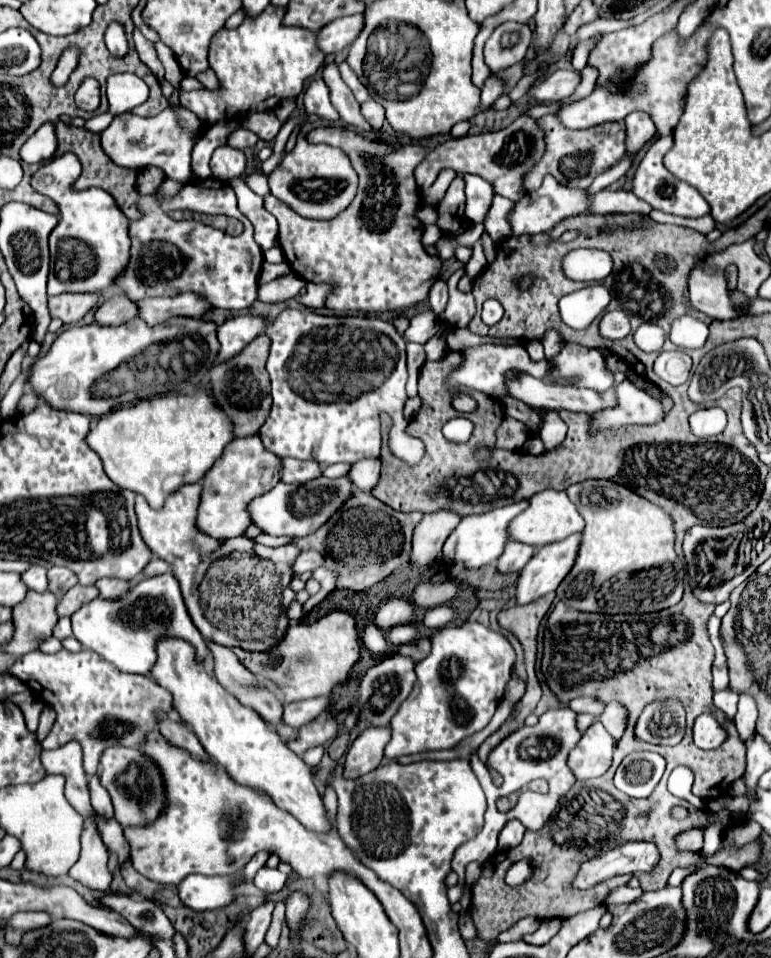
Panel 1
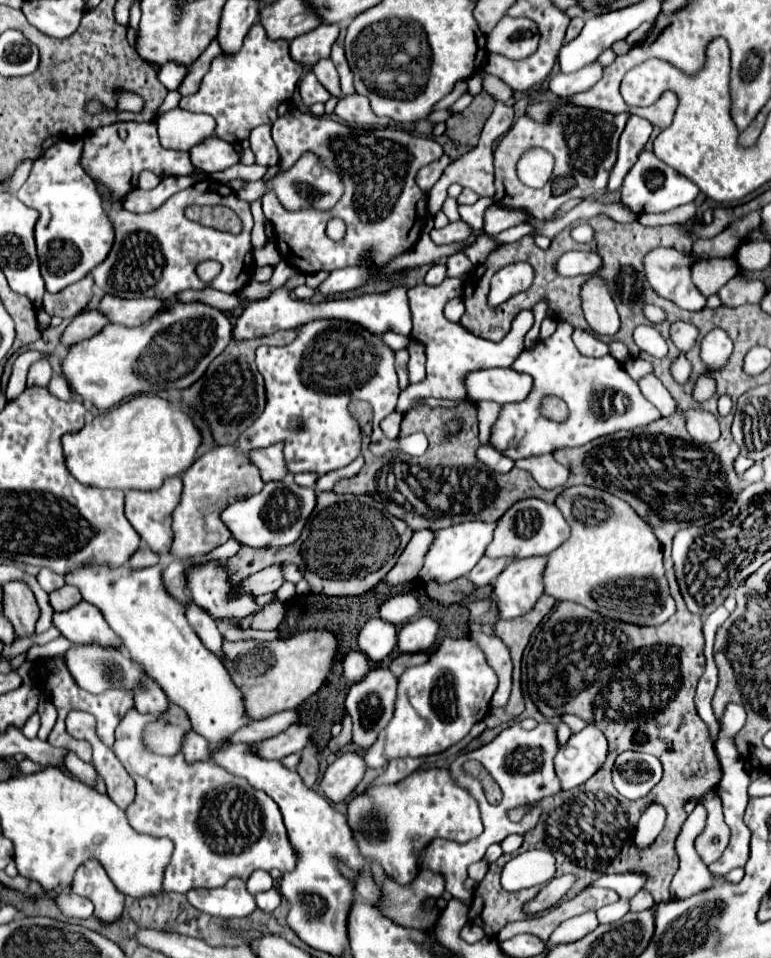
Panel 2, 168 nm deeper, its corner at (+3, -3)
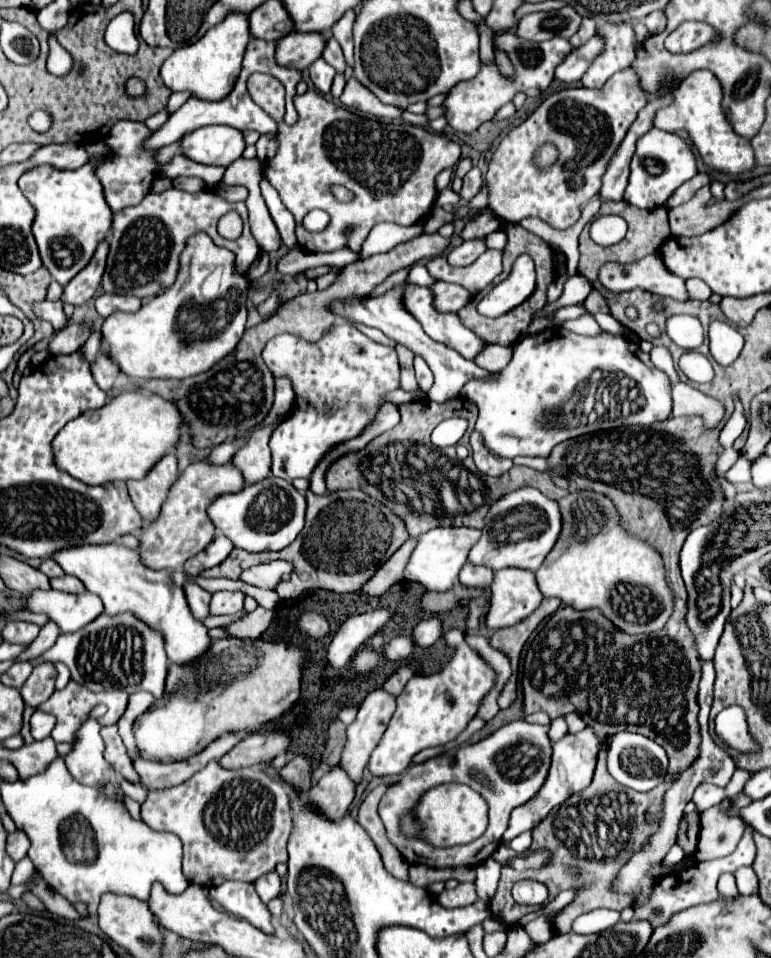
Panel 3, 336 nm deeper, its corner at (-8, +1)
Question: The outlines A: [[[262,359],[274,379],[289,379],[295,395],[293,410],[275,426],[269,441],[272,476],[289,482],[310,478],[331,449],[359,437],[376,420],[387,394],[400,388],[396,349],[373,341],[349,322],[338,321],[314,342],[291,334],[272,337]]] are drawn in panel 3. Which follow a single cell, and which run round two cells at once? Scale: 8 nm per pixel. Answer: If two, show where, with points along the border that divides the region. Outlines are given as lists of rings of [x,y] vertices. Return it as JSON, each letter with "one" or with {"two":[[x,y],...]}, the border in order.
{"A":"one"}

